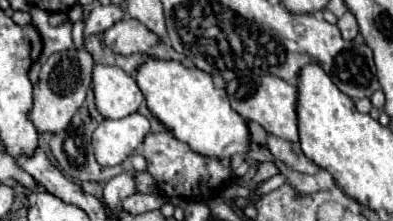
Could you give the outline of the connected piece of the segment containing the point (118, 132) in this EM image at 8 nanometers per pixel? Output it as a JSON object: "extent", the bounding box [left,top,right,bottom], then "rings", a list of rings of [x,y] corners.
{"extent":[93,112,149,166],"rings":[[[139,112],[119,120],[103,120],[93,134],[93,150],[103,166],[121,164],[131,156],[149,132],[149,120]]]}

